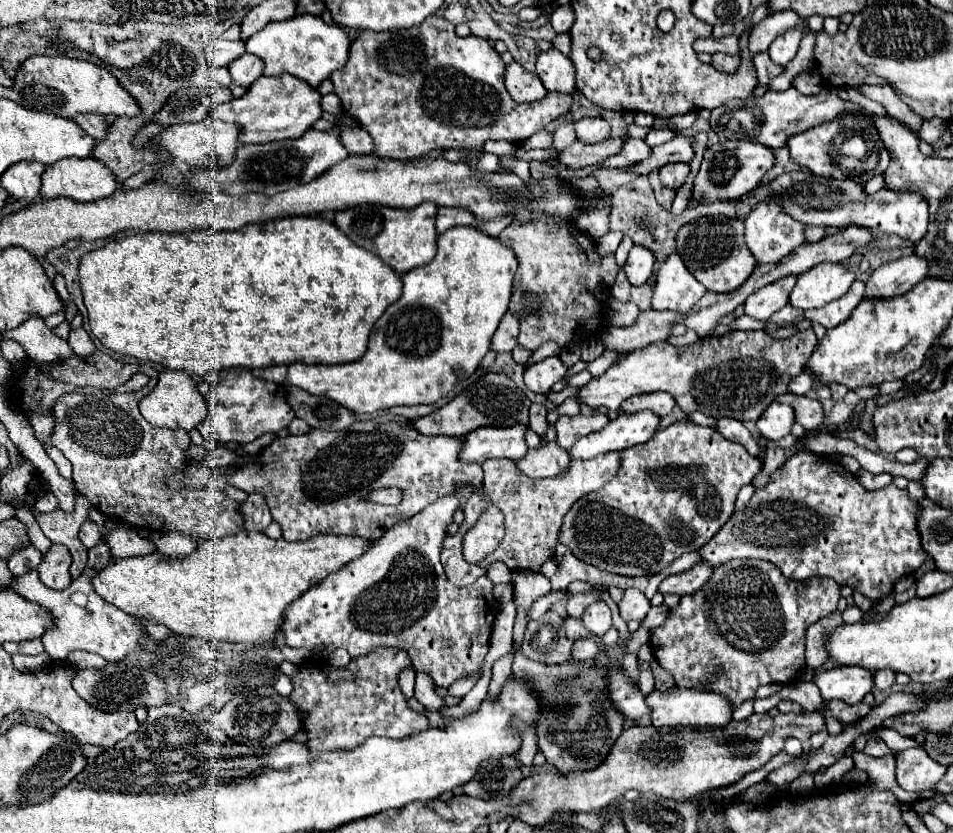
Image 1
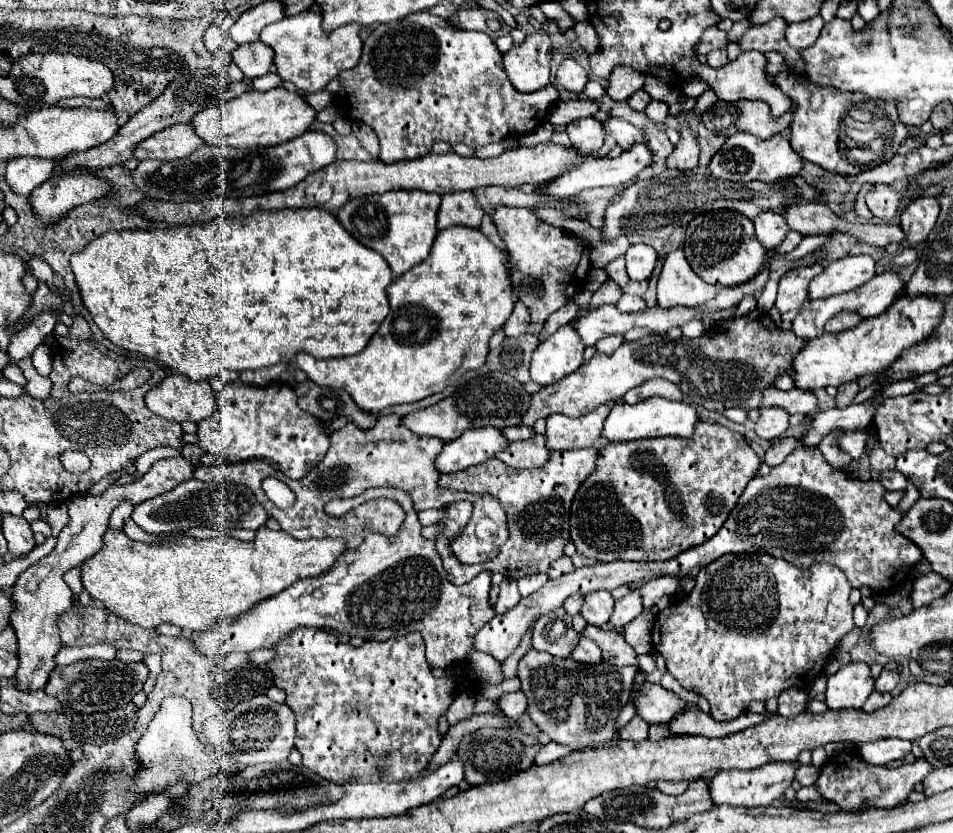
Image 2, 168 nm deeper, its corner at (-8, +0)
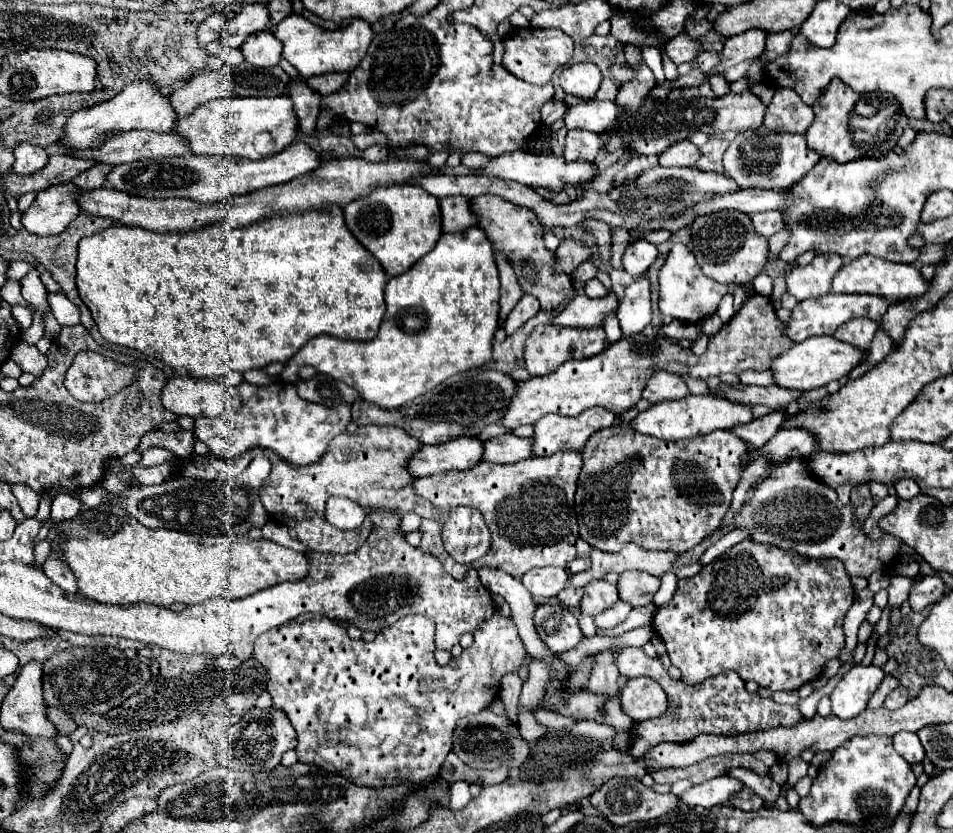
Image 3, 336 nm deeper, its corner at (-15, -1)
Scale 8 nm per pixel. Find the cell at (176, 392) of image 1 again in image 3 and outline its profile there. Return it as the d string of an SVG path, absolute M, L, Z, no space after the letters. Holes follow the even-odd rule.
M174 376L166 382L160 400L166 410L190 418L216 418L224 408L226 386L218 380Z

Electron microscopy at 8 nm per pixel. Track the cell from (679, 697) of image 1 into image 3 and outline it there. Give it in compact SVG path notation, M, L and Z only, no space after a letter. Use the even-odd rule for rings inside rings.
M632 678L622 690L622 710L634 722L644 722L660 718L668 710L668 700L652 678Z

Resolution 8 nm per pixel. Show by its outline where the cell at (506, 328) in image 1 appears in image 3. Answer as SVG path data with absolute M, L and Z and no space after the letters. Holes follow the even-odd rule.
M524 294L520 298L520 302L514 306L514 310L508 314L508 318L504 320L504 330L508 336L512 336L520 326L524 326L530 318L534 318L534 314L540 312L540 304L534 296L530 294Z

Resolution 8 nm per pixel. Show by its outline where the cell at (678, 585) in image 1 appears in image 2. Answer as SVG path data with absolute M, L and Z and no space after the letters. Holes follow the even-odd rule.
M653 577L649 581L645 581L639 589L641 593L641 599L643 599L643 607L653 607L655 601L659 597L665 597L665 595L673 595L679 587L679 579L673 579L673 577Z

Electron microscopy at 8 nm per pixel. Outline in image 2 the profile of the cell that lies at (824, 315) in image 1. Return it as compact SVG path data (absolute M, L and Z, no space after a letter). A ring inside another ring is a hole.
M839 313L837 317L827 321L825 331L827 333L839 333L839 331L845 331L845 329L853 329L859 323L861 323L861 317L857 317L857 313Z

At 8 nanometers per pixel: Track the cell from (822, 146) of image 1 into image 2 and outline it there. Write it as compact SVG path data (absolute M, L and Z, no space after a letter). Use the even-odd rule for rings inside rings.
M784 71L778 73L774 77L774 84L787 93L791 99L795 99L797 103L797 111L793 115L793 123L791 125L791 147L809 163L815 163L819 167L823 167L825 171L835 171L841 175L853 175L853 165L849 165L845 161L845 157L841 157L841 149L839 149L839 133L841 133L841 117L845 115L845 109L849 109L849 105L853 105L853 101L861 99L861 93L847 93L847 91L839 91L835 87L815 87L809 81ZM819 91L823 97L823 103L813 109L809 99L811 93Z

